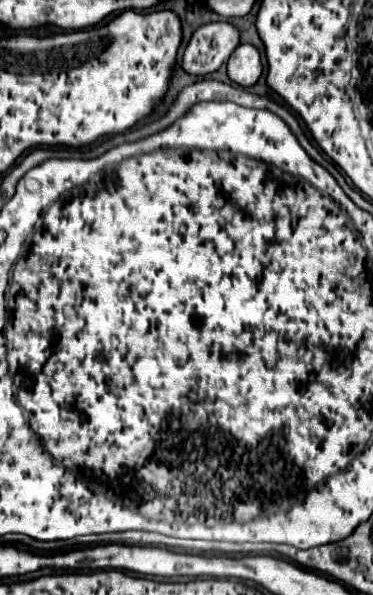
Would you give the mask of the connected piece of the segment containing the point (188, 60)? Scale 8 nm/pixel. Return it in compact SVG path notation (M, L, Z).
M208 23L194 31L182 55L182 69L190 75L214 73L240 43L240 33L230 23Z

